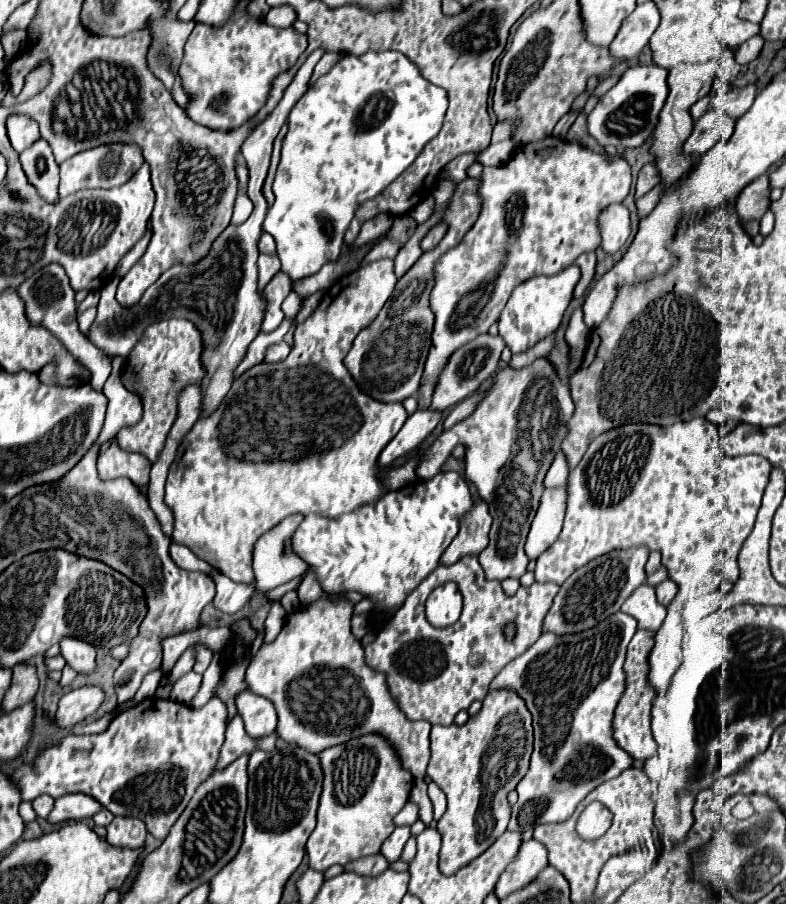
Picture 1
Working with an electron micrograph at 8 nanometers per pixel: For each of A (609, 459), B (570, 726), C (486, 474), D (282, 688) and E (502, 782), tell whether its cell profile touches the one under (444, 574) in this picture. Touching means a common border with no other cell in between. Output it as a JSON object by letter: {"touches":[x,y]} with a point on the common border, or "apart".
{"A":{"touches":[549,581]},"B":{"touches":[512,660]},"C":{"touches":[484,572]},"D":{"touches":[390,694]},"E":{"touches":[443,725]}}

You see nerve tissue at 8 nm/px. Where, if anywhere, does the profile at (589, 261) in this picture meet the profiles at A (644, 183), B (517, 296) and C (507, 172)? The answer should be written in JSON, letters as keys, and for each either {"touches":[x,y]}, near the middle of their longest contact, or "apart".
{"A":"apart","B":{"touches":[579,277]},"C":{"touches":[581,253]}}

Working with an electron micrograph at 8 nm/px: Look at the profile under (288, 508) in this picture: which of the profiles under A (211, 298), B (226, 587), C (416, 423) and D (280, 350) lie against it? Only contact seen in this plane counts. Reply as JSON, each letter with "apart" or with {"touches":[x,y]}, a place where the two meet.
{"A":{"touches":[221,401]},"B":{"touches":[234,580]},"C":{"touches":[389,441]},"D":{"touches":[280,360]}}

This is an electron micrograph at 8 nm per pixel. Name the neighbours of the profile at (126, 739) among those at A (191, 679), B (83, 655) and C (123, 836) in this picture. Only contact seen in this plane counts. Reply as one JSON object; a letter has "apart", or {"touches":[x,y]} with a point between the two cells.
{"A":{"touches":[179,702]},"B":"apart","C":{"touches":[134,817]}}

